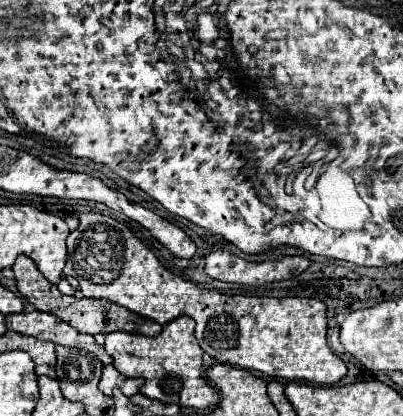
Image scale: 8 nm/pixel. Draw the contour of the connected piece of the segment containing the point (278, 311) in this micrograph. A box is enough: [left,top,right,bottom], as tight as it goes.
[65,213,345,385]

